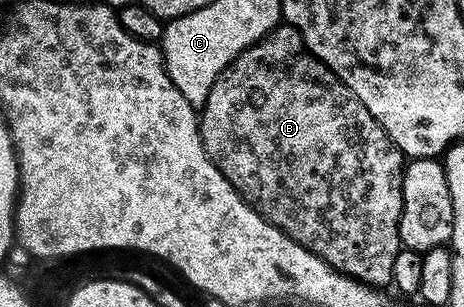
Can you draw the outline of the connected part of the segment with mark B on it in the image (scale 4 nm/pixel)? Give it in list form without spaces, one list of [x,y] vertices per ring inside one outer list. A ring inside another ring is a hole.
[[[279,25],[273,31],[269,31],[258,42],[253,43],[247,51],[242,51],[233,61],[226,66],[216,77],[212,89],[206,98],[206,104],[200,108],[198,116],[198,128],[200,129],[200,141],[204,145],[204,153],[224,173],[224,177],[236,189],[239,197],[248,206],[260,213],[260,217],[268,220],[273,227],[278,227],[292,241],[296,241],[304,249],[308,249],[316,257],[320,257],[330,266],[335,267],[341,275],[347,275],[350,279],[357,279],[368,287],[386,289],[391,286],[392,264],[396,261],[396,253],[403,250],[400,241],[400,213],[402,212],[402,172],[404,170],[404,156],[400,148],[384,133],[382,126],[364,109],[364,101],[344,85],[344,81],[335,71],[328,69],[315,57],[302,40],[295,27]]]

